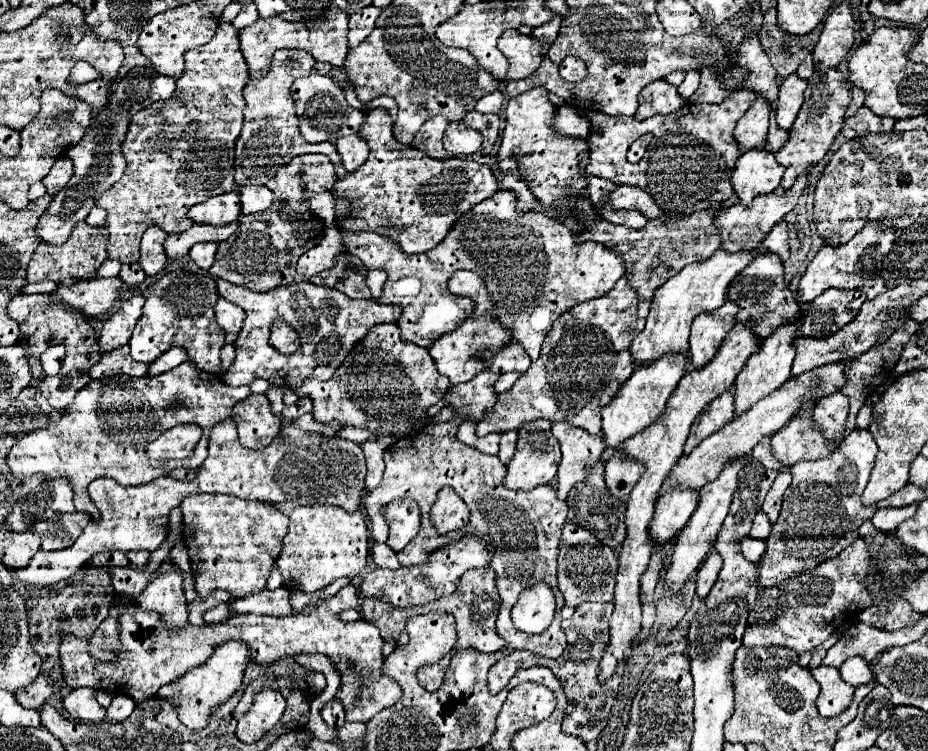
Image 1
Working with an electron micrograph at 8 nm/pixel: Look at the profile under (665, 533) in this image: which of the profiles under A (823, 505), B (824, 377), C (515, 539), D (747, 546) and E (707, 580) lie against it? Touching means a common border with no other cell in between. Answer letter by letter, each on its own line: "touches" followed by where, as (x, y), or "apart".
A: apart
B: touches (681, 487)
C: apart
D: apart
E: apart

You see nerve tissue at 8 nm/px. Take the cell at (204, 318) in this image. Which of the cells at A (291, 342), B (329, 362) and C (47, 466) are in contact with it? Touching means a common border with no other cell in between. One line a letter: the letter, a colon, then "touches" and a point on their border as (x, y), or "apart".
A: apart
B: touches (217, 287)
C: touches (202, 369)

